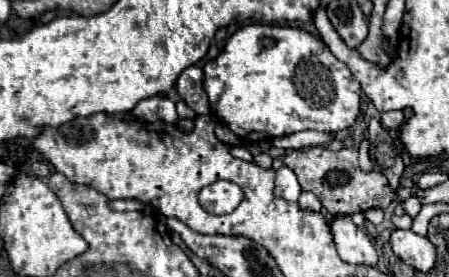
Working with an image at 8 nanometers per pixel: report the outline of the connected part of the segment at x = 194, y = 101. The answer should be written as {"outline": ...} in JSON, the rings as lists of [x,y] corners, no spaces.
{"outline":[[[187,67],[179,79],[177,79],[177,89],[179,89],[179,97],[183,97],[183,101],[197,113],[197,115],[205,115],[209,113],[209,105],[207,105],[207,95],[201,87],[203,83],[203,71],[199,67]]]}

